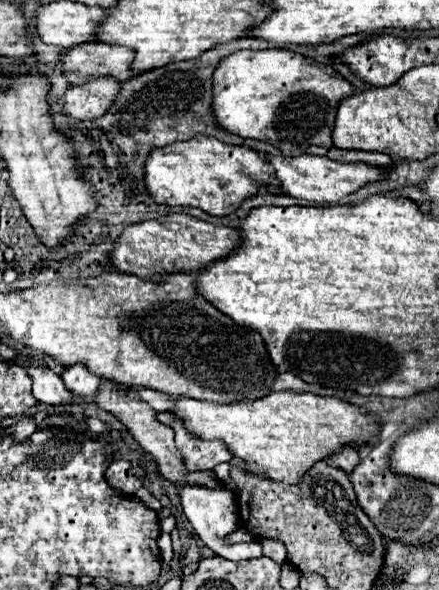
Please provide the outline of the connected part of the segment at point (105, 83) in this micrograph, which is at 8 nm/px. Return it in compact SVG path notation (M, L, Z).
M90 78L82 86L70 86L64 94L62 114L76 120L94 120L112 106L120 90L120 82L114 78Z

